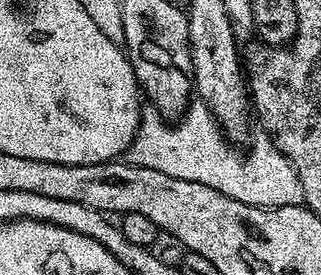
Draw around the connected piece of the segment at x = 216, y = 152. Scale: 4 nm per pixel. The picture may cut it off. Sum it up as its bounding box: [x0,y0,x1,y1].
[125,100,304,208]

